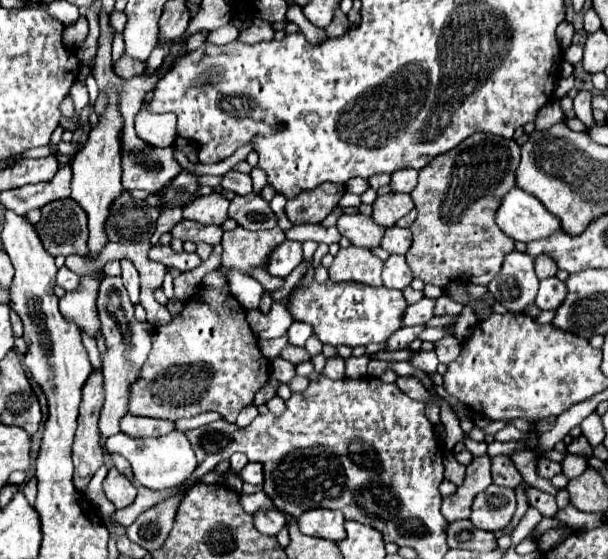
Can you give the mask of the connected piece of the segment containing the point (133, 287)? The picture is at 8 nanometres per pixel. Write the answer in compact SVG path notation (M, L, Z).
M126 258L120 260L120 266L122 266L122 280L124 280L124 286L130 294L130 300L132 304L138 304L138 294L140 294L140 278L138 278L138 270L134 268L134 264Z

